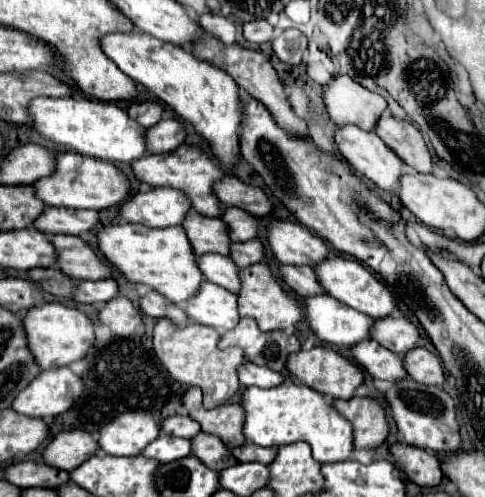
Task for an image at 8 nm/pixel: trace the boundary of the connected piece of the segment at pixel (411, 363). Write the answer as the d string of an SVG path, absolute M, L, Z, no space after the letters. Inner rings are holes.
M417 348L407 352L405 366L407 366L409 378L413 378L419 384L427 384L427 386L445 384L445 372L443 372L441 360L437 354L429 352L427 348Z

